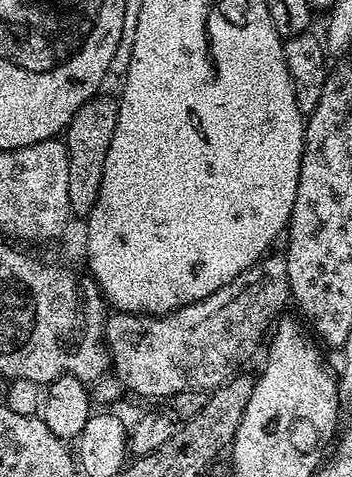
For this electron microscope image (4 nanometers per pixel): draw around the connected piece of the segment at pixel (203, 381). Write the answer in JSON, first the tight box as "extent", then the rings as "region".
{"extent":[105,254,290,396],"region":[[[269,254],[264,257],[260,262],[253,265],[243,274],[239,274],[239,278],[235,278],[227,286],[223,286],[219,290],[215,290],[215,294],[211,294],[207,298],[203,298],[194,304],[183,306],[179,310],[169,312],[166,316],[142,316],[136,312],[119,312],[114,311],[112,315],[106,319],[105,334],[106,337],[113,338],[117,336],[117,352],[115,348],[115,372],[117,368],[117,380],[129,392],[134,392],[137,396],[177,396],[180,392],[201,392],[200,394],[208,394],[214,388],[220,388],[226,380],[238,375],[242,371],[241,368],[253,355],[257,352],[257,347],[262,344],[266,339],[267,333],[270,331],[269,323],[276,321],[282,315],[285,300],[290,299],[289,284],[288,284],[288,270],[285,265],[284,255]]]}

